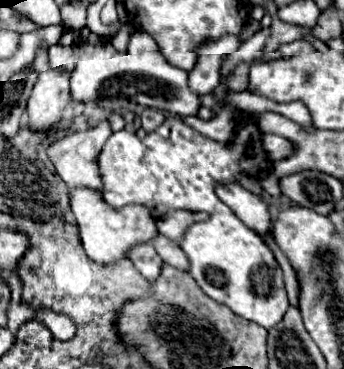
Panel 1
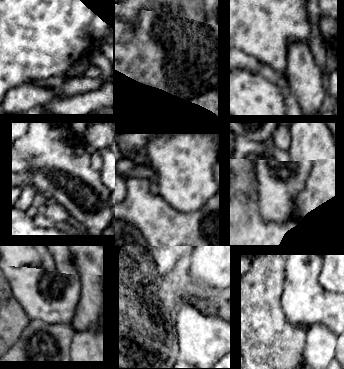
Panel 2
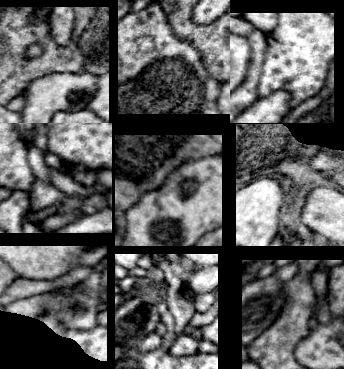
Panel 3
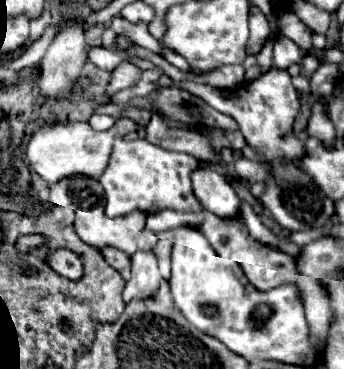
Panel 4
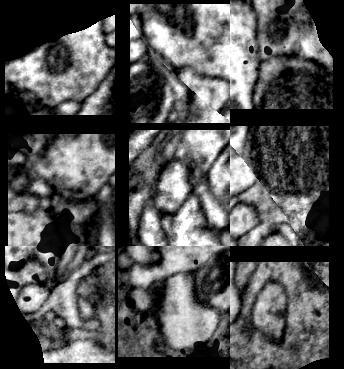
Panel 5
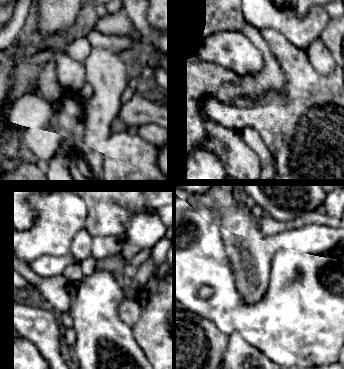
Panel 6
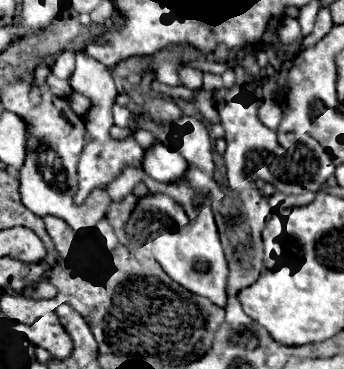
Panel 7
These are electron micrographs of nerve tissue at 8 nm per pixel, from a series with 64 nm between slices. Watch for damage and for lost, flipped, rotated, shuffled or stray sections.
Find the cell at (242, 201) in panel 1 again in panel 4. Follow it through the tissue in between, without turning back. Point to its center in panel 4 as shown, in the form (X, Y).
(216, 193)

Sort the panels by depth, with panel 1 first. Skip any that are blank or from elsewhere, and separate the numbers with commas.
1, 2, 3, 4, 5, 6, 7

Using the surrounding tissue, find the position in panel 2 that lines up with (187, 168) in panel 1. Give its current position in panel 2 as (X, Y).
(279, 25)

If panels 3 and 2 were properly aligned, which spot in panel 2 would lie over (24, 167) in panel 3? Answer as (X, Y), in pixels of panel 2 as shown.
(61, 103)

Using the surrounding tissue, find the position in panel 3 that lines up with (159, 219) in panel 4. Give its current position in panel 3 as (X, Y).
(265, 47)

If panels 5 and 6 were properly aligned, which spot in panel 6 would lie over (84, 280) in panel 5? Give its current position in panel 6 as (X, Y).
(128, 56)

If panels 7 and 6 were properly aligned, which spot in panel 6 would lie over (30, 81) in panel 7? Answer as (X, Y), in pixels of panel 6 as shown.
(42, 65)

